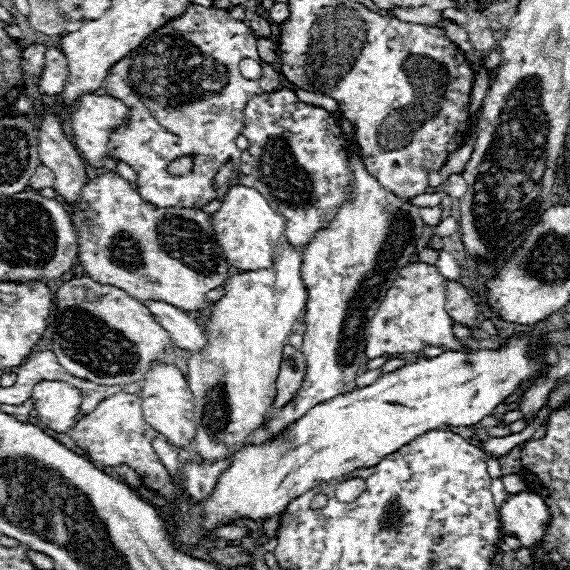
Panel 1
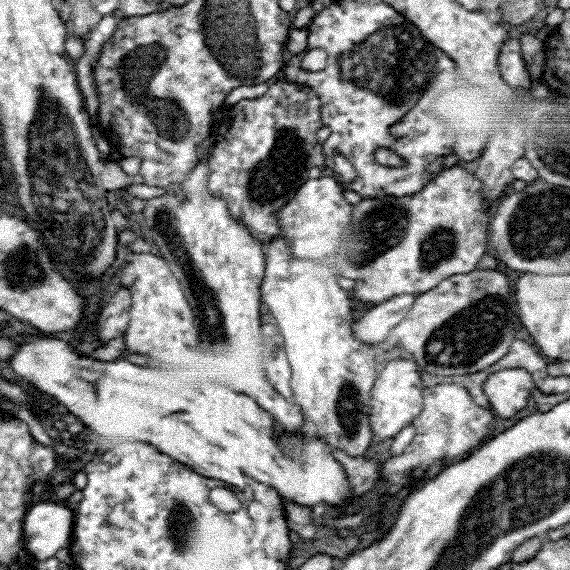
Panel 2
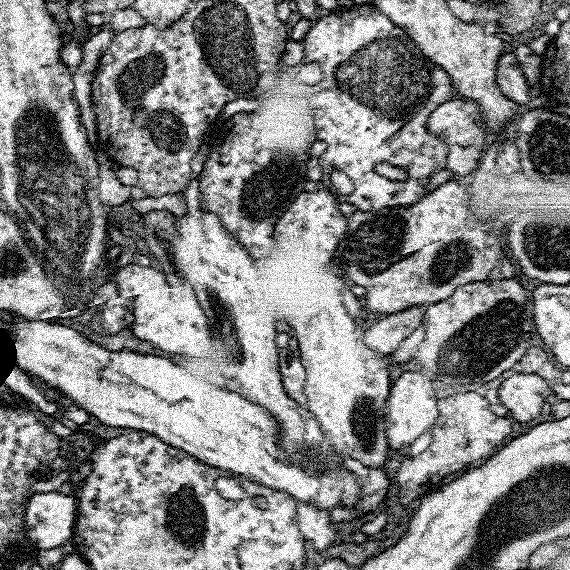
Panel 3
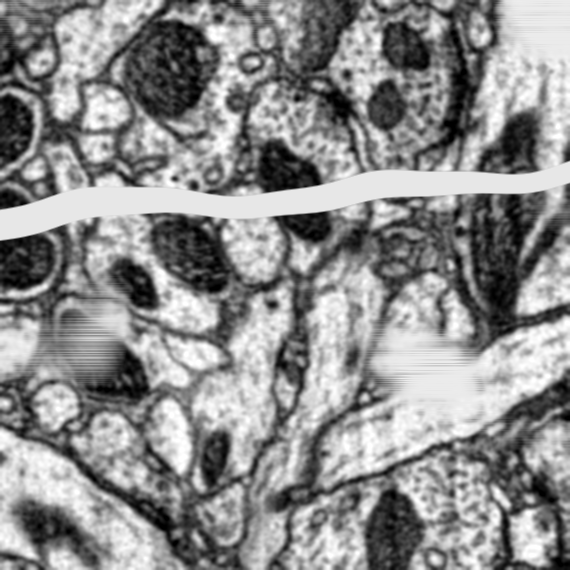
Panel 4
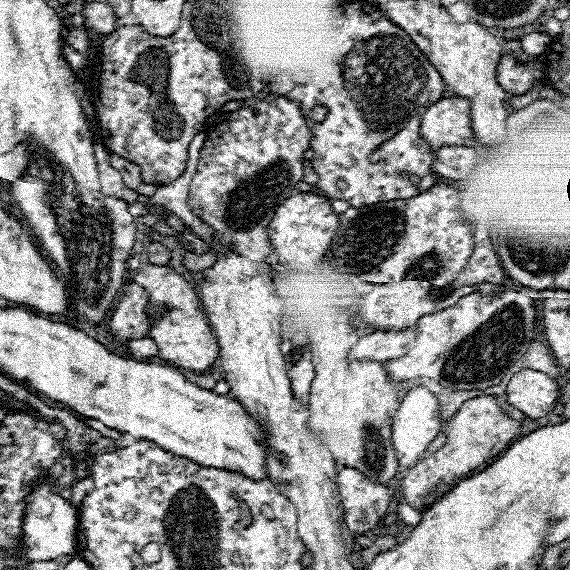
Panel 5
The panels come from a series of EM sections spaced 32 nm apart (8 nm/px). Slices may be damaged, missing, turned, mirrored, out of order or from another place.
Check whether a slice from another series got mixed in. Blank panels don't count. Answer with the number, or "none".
none

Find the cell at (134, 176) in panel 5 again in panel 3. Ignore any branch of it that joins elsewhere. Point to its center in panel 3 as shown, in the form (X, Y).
(129, 177)

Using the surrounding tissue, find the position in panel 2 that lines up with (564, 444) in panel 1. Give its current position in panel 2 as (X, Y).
(10, 454)

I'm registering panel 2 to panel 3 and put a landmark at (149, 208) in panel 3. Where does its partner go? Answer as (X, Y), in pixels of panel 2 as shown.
(153, 196)

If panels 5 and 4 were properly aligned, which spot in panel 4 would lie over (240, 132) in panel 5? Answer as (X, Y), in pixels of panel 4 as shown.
(312, 117)

